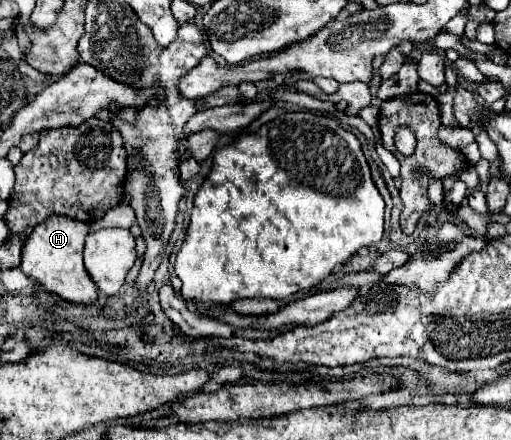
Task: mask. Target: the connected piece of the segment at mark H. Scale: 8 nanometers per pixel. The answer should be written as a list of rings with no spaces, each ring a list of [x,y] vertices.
[[[48,218],[46,222],[38,224],[34,232],[24,240],[22,250],[22,272],[34,278],[46,292],[72,302],[72,304],[96,304],[98,302],[98,288],[90,282],[84,262],[82,262],[82,248],[84,238],[88,236],[88,224],[72,220],[72,218]]]

